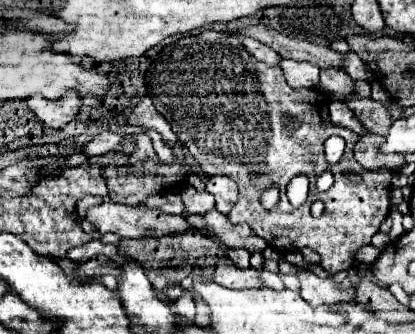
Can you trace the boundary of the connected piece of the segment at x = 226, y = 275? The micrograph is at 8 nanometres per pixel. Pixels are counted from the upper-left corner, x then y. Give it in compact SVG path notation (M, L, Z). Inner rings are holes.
M230 258L220 260L220 264L214 270L214 282L224 286L224 288L234 288L234 290L240 290L240 288L264 288L258 270L254 270L254 268L240 270L230 262Z

